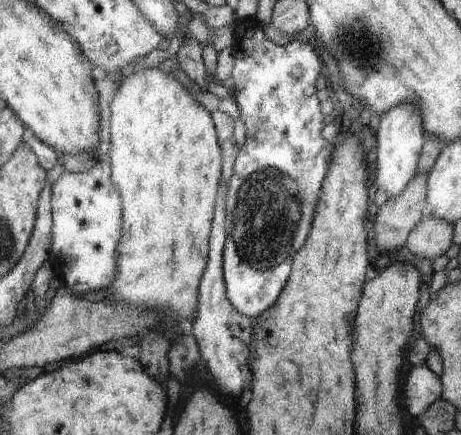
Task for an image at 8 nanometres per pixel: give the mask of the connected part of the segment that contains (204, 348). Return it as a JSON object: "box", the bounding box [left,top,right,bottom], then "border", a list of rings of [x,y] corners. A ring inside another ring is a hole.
{"box":[193,181,254,397],"border":[[[219,181],[217,201],[215,201],[215,217],[211,223],[211,237],[209,237],[209,261],[205,275],[199,287],[199,311],[193,323],[193,335],[197,339],[199,351],[206,369],[213,375],[216,388],[225,391],[227,395],[239,397],[253,381],[251,367],[249,367],[249,345],[253,339],[254,319],[243,317],[237,313],[229,299],[227,299],[223,273],[223,251],[227,233],[225,233],[225,199],[227,199],[227,181]]]}

